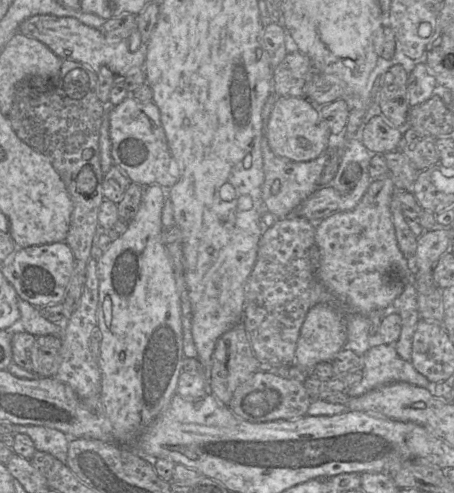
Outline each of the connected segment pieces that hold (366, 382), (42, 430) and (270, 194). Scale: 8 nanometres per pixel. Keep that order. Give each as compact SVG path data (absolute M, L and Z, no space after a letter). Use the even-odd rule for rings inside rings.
M379 344L362 357L362 379L346 388L349 397L361 396L380 386L393 382L406 382L418 387L432 390L433 385L421 375L410 361L403 360L397 353L394 344Z
M15 424L12 433L27 434L36 450L49 453L63 463L67 462L70 438L62 431L44 426Z
M272 91L267 97L265 104L262 109L262 140L261 150L263 158L263 171L264 171L264 182L262 185L262 199L265 205L265 209L278 218L285 218L291 214L294 209L301 204L306 198L308 198L318 187L318 181L324 166L328 160L329 150L343 150L345 155L345 142L346 139L345 131L338 135L330 135L328 140L328 146L325 152L323 152L316 159L307 162L294 162L286 158L281 158L275 155L265 138L266 125L268 123L271 110L277 100L278 96Z

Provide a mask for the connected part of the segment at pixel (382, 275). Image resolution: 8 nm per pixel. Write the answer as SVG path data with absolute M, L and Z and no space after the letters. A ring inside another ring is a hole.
M383 175L383 178L374 179L371 181L367 191L359 201L359 203L350 211L336 211L326 218L322 219L315 224L315 244L319 250L319 263L317 267L318 280L333 293L349 310L368 316L373 311L390 311L395 299L403 292L404 288L408 284L414 284L414 272L411 270L408 264L408 260L404 257L403 253L399 249L395 228L392 221L390 203L394 196L396 189L394 187L392 178L389 175Z

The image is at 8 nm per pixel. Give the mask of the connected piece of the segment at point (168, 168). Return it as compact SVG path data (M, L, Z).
M132 95L112 107L109 113L111 154L113 164L118 166L131 181L148 186L173 187L180 177L165 130L161 123L158 106L153 100L140 102Z

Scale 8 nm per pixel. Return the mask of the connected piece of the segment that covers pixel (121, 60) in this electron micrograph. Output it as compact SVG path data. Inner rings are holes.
M35 15L23 21L19 33L45 44L62 60L73 60L90 67L96 74L101 68L108 68L116 76L125 76L133 70L144 69L147 56L146 44L131 51L126 39L108 39L96 28L89 27L74 17Z

